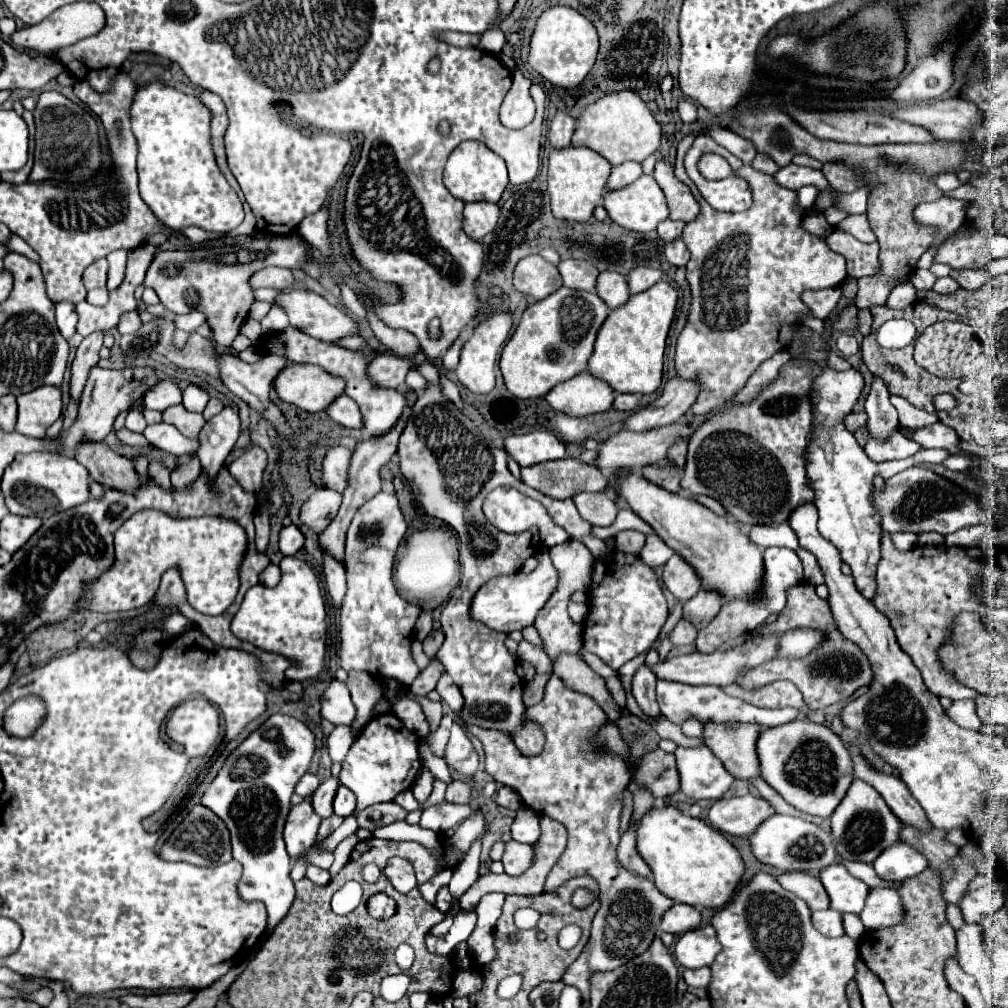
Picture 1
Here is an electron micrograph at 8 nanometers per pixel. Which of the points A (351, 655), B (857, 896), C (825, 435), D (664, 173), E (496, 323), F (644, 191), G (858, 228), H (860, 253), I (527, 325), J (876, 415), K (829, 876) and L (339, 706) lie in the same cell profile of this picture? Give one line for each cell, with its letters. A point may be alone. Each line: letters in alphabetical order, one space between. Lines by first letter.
A
B K
C
D
E
F
G
H
I
J
L

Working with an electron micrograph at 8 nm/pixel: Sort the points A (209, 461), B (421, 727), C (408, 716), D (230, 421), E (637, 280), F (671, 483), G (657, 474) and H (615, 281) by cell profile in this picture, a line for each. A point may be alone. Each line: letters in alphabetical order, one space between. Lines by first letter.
A D
B C
E
F G
H

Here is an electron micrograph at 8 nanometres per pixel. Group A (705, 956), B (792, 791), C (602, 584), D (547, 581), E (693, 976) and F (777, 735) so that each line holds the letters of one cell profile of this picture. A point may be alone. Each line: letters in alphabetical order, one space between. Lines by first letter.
A
B F
C
D
E

